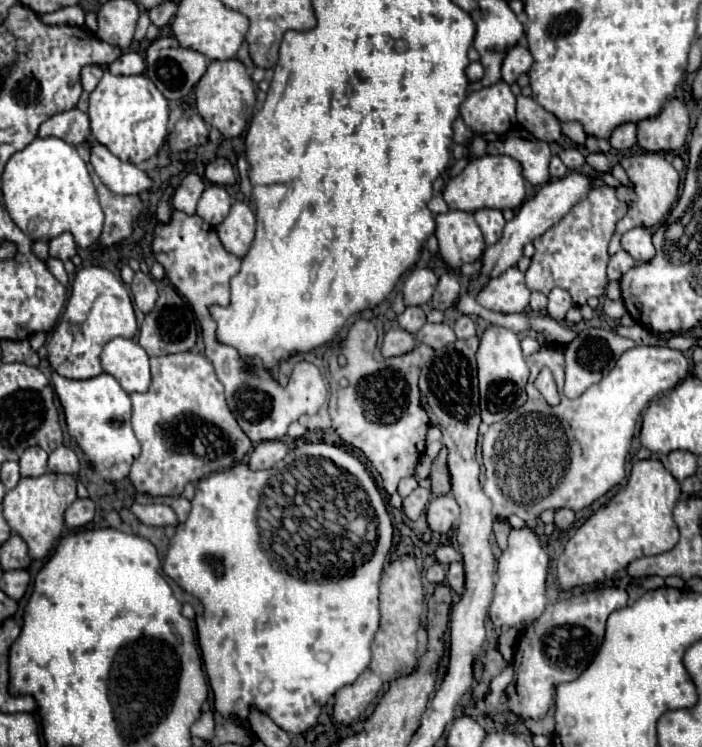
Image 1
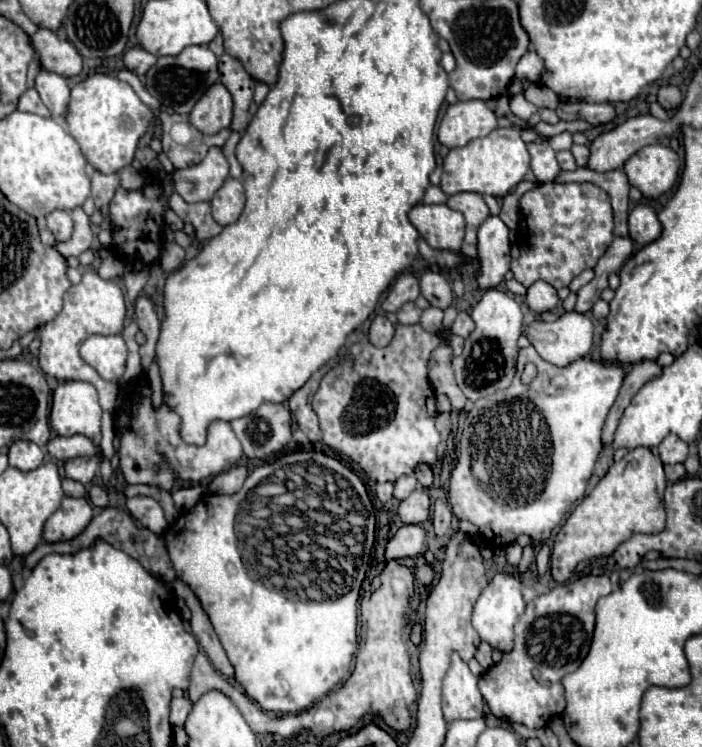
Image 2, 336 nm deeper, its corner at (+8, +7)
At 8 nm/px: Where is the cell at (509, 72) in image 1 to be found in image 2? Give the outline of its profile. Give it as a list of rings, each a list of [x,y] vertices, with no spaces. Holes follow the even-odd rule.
[[[528,51],[528,55],[524,55],[520,59],[520,63],[516,65],[516,75],[514,77],[528,79],[528,81],[538,81],[540,71],[542,71],[542,59],[534,51]]]

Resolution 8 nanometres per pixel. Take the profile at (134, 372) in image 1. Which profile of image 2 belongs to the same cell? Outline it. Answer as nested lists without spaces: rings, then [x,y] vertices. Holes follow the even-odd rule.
[[[90,335],[80,347],[80,355],[104,381],[118,383],[126,369],[128,347],[122,335]]]

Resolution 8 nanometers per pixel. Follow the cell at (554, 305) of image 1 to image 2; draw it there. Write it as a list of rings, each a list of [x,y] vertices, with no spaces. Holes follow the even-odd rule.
[[[536,281],[534,285],[528,287],[526,293],[526,305],[536,311],[536,313],[544,313],[544,311],[554,311],[558,307],[560,299],[556,295],[556,289],[550,283],[544,281]]]

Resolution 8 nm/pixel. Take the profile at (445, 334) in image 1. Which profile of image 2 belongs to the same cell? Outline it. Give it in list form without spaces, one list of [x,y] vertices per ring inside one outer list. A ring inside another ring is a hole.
[[[428,307],[428,309],[422,313],[420,325],[422,325],[426,331],[430,331],[430,333],[438,333],[440,327],[442,327],[442,315],[444,315],[442,309]]]

